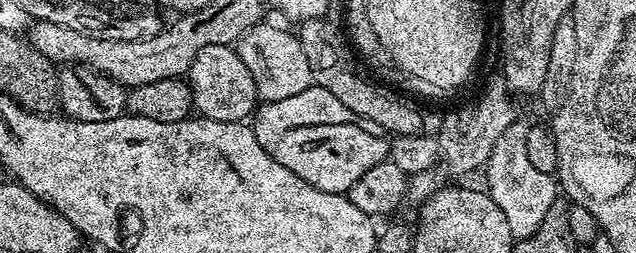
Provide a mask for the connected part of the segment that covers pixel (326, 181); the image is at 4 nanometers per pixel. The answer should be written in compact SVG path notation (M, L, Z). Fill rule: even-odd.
M316 86L303 90L303 94L295 94L279 102L262 103L252 117L251 127L259 146L268 150L271 158L279 162L279 166L287 166L291 174L303 178L303 182L324 192L348 193L349 187L363 178L363 174L367 174L371 166L382 164L391 156L390 137L385 128L379 126L379 122L371 122L371 118L363 118L347 110L347 106L343 106L343 102L335 98L335 94L327 94L327 90Z

